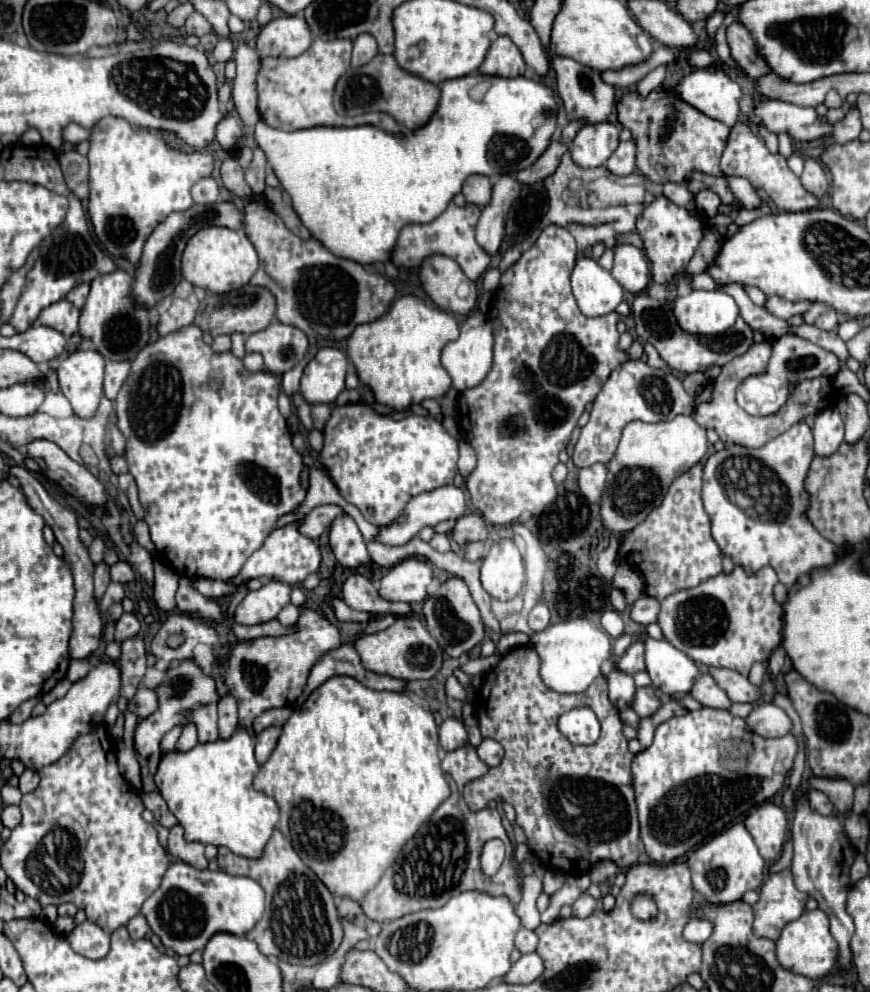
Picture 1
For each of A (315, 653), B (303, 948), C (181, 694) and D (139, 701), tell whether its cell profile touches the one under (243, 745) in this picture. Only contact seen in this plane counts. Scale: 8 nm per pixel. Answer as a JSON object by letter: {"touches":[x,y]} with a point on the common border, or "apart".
{"A":{"touches":[244,728]},"B":{"touches":[246,856]},"C":{"touches":[208,741]},"D":"apart"}

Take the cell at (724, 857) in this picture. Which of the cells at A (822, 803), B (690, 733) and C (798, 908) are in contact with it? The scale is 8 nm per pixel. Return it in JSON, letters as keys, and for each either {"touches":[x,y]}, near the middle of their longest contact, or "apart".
{"A":"apart","B":{"touches":[708,840]},"C":{"touches":[762,882]}}

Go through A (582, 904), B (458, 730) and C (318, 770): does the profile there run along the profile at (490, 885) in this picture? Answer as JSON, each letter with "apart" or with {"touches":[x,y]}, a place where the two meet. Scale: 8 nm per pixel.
{"A":"apart","B":{"touches":[457,747]},"C":{"touches":[422,824]}}

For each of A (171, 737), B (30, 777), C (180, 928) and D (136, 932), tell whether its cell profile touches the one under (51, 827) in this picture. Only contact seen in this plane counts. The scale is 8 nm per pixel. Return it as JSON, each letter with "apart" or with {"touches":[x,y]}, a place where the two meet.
{"A":"apart","B":{"touches":[36,786]},"C":{"touches":[155,889]},"D":{"touches":[130,918]}}

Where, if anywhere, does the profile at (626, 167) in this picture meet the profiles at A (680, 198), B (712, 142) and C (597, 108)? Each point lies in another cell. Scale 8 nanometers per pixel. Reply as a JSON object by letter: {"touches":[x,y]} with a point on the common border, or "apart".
{"A":"apart","B":{"touches":[635,153]},"C":"apart"}

